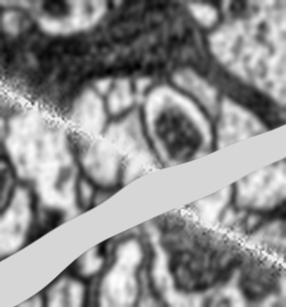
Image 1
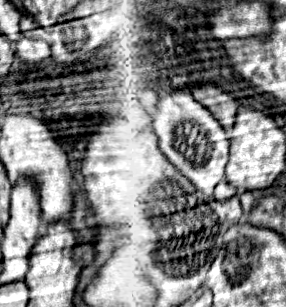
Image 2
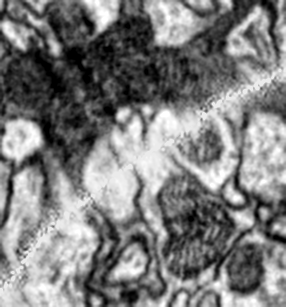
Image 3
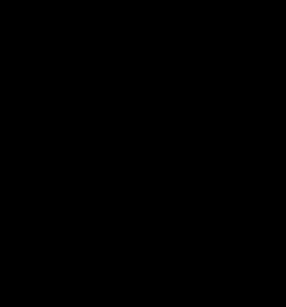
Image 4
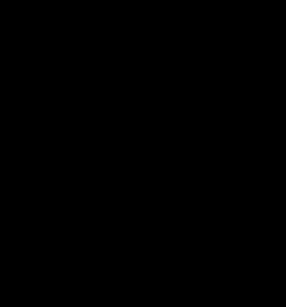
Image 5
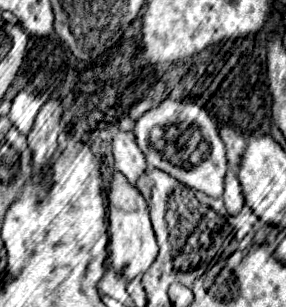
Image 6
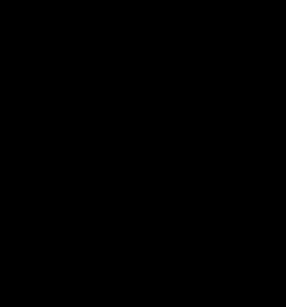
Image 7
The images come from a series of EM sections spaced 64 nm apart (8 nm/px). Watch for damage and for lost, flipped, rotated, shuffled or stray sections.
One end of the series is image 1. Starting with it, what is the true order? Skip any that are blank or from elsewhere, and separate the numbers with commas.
1, 2, 3, 6

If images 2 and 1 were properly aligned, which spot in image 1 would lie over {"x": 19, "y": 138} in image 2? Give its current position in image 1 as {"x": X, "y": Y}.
{"x": 28, "y": 131}

